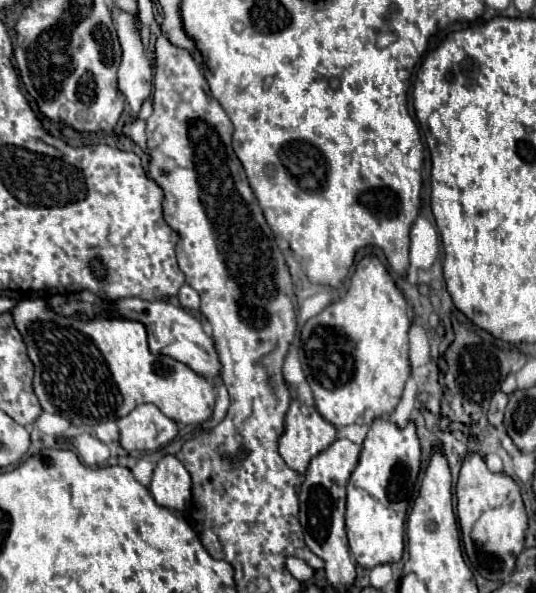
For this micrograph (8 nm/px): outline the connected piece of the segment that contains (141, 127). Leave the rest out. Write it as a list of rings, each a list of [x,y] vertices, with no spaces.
[[[150,100],[144,104],[144,112],[138,116],[138,120],[134,120],[134,122],[130,122],[130,124],[126,124],[124,126],[124,134],[128,136],[128,138],[132,138],[144,152],[148,152],[148,148],[146,148],[146,118],[150,116]]]

